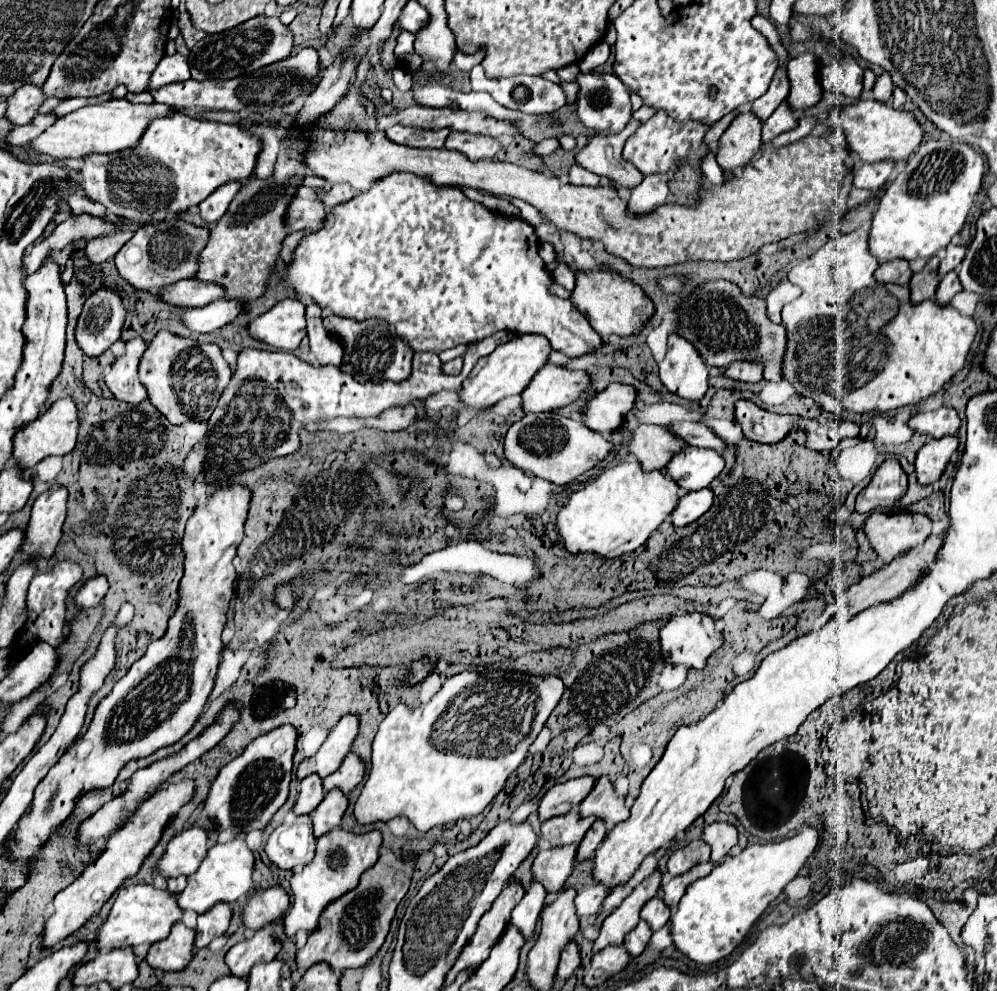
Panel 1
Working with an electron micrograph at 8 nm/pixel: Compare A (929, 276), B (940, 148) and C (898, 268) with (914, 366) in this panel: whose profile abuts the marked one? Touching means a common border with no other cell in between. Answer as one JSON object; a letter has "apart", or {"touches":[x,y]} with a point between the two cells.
{"A":{"touches":[914,301]},"B":{"touches":[868,245]},"C":{"touches":[889,282]}}

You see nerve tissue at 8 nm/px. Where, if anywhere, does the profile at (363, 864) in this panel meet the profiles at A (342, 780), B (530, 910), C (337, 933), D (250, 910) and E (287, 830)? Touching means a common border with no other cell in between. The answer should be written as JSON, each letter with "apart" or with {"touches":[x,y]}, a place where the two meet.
{"A":"apart","B":"apart","C":{"touches":[345,892]},"D":{"touches":[288,907]},"E":{"touches":[315,854]}}

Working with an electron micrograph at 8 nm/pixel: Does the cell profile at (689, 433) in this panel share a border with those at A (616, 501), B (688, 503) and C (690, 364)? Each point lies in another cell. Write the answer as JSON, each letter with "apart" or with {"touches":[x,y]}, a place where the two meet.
{"A":"apart","B":"apart","C":"apart"}

